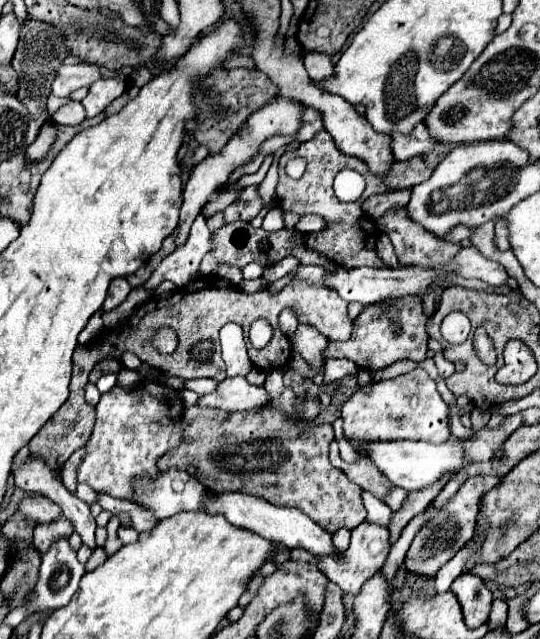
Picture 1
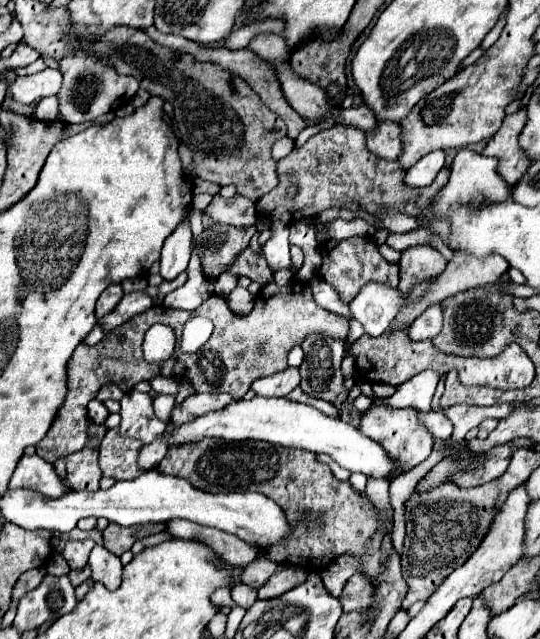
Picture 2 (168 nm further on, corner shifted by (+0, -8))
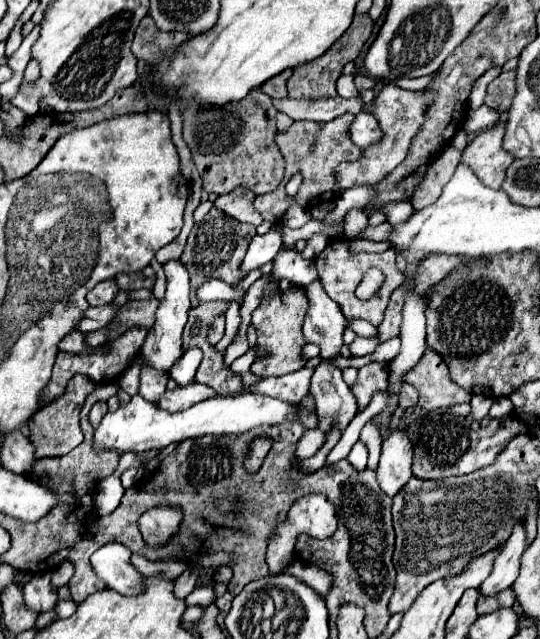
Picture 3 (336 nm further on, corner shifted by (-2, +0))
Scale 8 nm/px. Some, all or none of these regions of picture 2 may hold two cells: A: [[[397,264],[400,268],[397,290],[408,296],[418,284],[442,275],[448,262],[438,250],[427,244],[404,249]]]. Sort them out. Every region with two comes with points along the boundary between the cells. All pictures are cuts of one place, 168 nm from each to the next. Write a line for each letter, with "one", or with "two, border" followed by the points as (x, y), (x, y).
A: one

